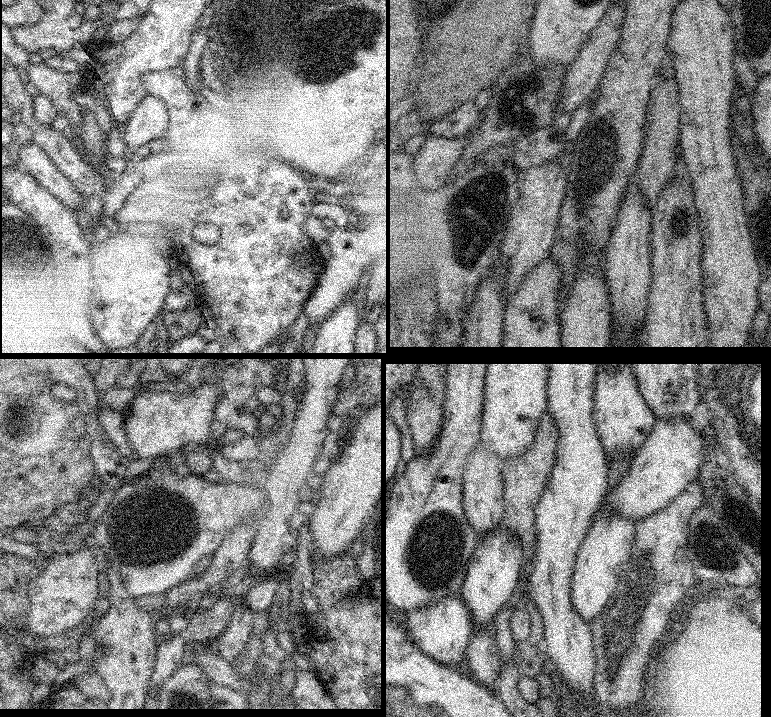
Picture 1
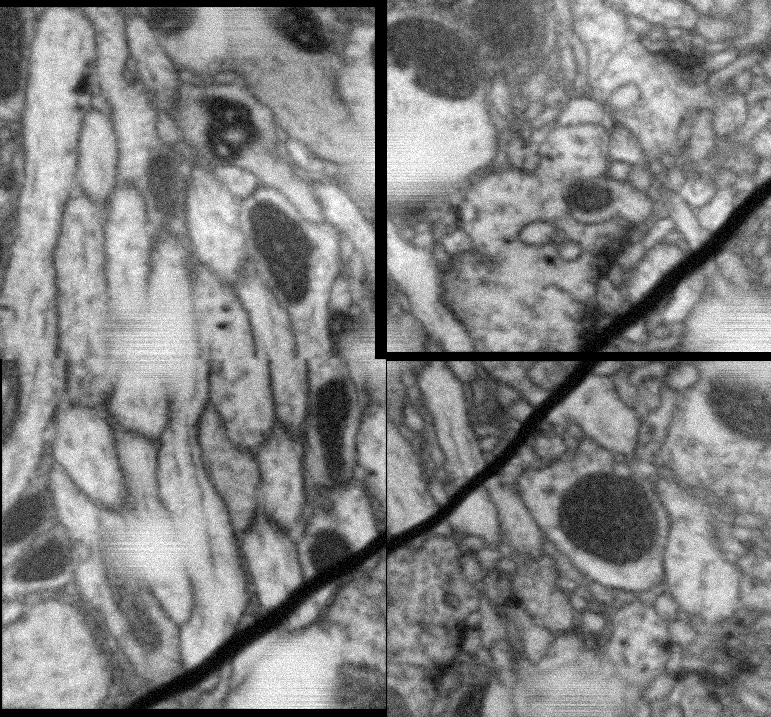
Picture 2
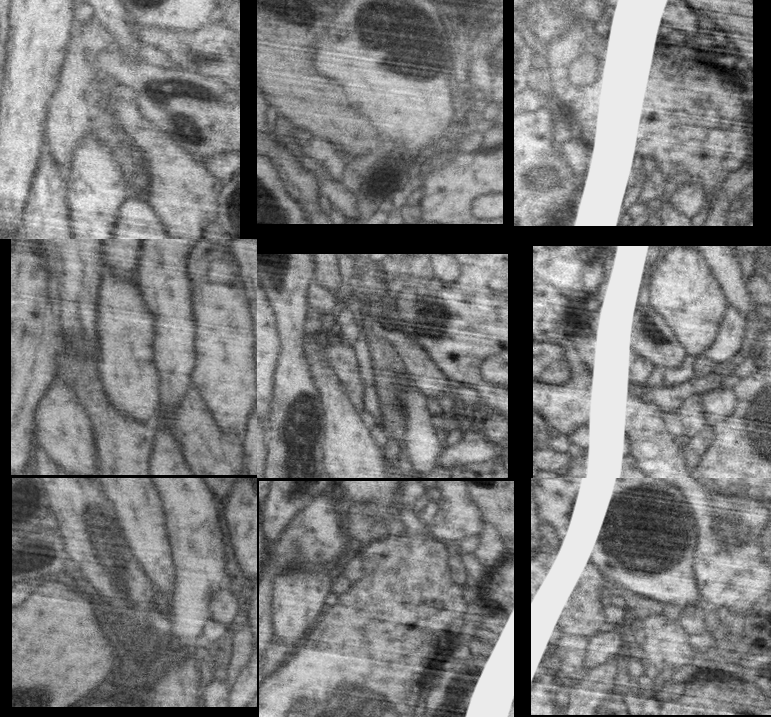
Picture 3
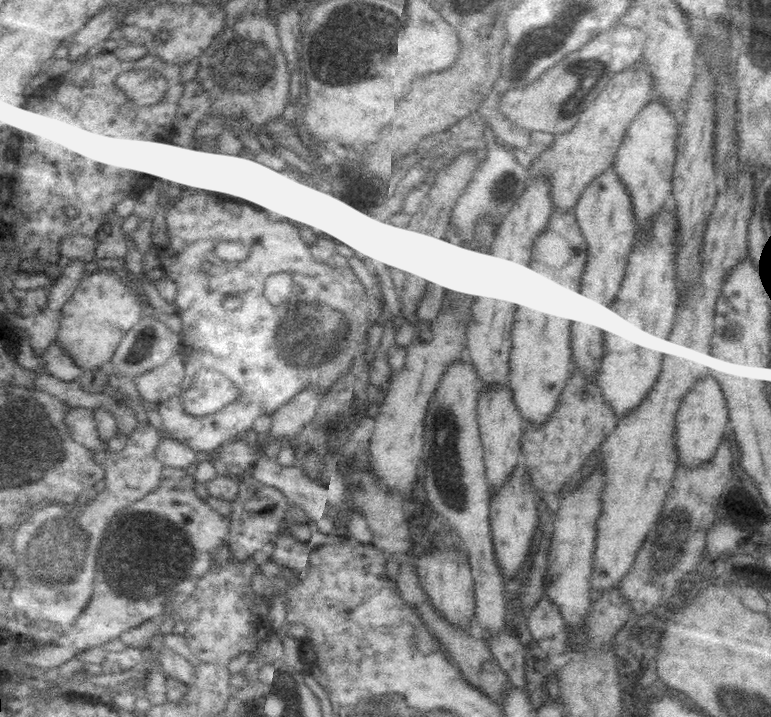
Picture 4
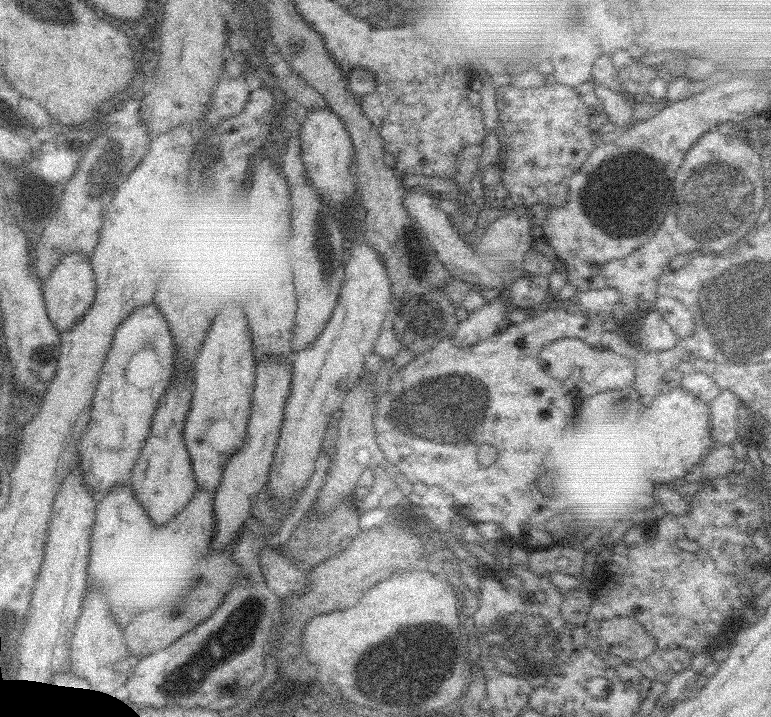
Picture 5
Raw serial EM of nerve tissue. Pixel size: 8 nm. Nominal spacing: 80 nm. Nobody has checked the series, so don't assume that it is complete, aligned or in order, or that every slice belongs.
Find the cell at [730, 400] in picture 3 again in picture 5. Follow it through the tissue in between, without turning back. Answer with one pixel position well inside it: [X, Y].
[680, 320]

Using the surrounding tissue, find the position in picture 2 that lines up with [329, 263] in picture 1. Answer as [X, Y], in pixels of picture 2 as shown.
[443, 278]

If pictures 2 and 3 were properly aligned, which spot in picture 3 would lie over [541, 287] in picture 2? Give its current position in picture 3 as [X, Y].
[495, 290]

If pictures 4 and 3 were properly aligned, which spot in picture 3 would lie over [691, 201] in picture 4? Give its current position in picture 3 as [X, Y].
[45, 213]

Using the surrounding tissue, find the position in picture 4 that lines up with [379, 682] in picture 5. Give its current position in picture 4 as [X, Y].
[384, 26]

